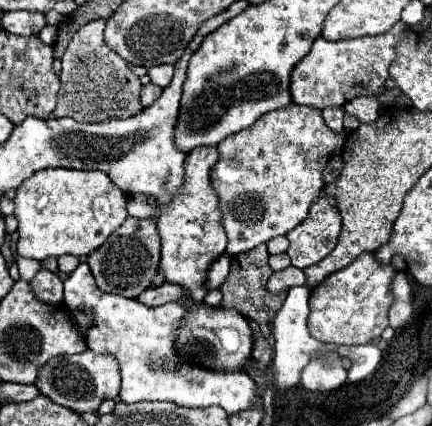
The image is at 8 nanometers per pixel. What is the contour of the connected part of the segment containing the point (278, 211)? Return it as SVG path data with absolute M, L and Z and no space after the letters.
M290 104L290 108L282 108L278 112L268 112L258 122L254 122L250 128L230 134L226 140L218 144L220 160L210 172L212 188L218 194L220 210L222 210L222 226L228 236L228 248L226 252L240 254L246 250L256 248L258 244L266 244L274 236L284 236L292 228L296 228L300 222L306 220L310 204L320 196L324 188L322 170L332 156L334 148L342 148L346 142L344 134L332 132L320 110Z

